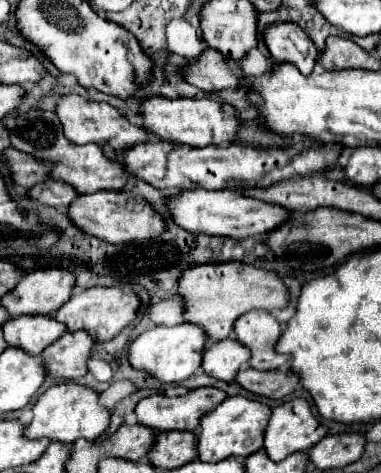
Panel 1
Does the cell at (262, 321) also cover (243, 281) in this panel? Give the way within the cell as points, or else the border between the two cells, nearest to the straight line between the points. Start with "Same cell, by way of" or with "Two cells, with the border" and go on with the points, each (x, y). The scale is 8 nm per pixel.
Two cells, with the border (233, 337), (233, 325), (241, 315), (254, 310), (270, 312)

